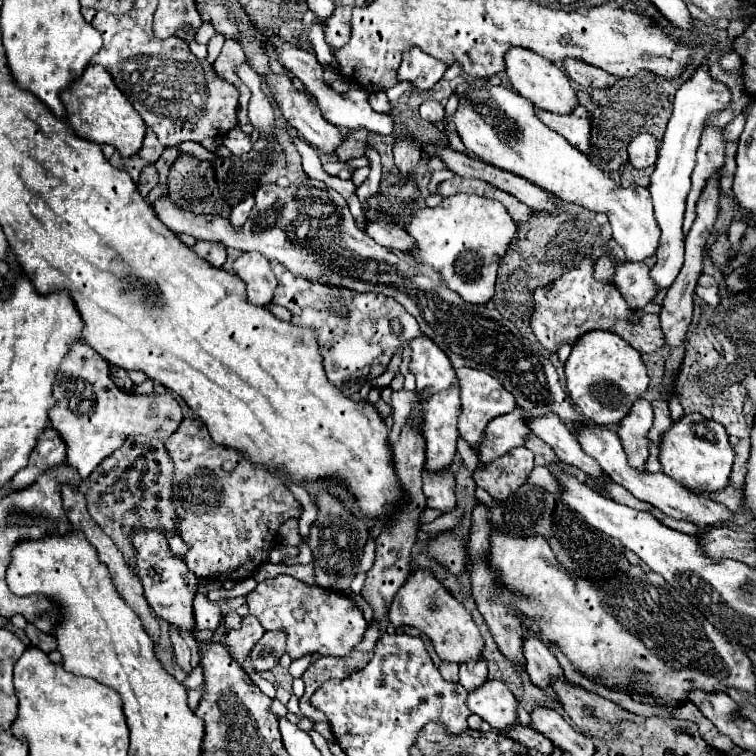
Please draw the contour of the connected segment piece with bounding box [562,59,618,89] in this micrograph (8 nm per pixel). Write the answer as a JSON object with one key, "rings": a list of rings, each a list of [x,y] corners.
{"rings":[[[566,59],[562,63],[566,75],[576,81],[578,85],[582,87],[598,87],[598,89],[608,89],[608,87],[614,87],[616,85],[616,77],[608,75],[606,71],[602,69],[594,69],[590,65],[582,65],[582,61],[570,61]]]}

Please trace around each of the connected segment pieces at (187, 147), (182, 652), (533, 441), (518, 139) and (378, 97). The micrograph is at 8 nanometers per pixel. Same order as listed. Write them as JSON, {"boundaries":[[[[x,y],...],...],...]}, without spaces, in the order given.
{"boundaries":[[[[182,143],[182,145],[178,145],[178,149],[180,149],[180,153],[192,153],[192,155],[196,155],[196,157],[200,157],[200,159],[216,161],[216,159],[219,158],[210,151],[206,151],[200,143]]],[[[170,627],[168,629],[170,633],[170,641],[172,641],[172,647],[174,647],[174,657],[176,657],[176,663],[184,669],[184,673],[190,673],[190,649],[188,645],[184,643],[184,639],[180,637],[178,629]]],[[[536,435],[530,437],[530,441],[526,441],[526,447],[536,455],[536,465],[550,467],[552,463],[558,463],[558,457],[552,451],[552,447],[548,443],[544,443],[542,439],[538,439]]],[[[472,79],[472,81],[460,83],[456,93],[460,95],[460,105],[454,115],[454,125],[468,151],[476,153],[482,161],[496,165],[498,169],[504,169],[508,173],[528,179],[530,183],[542,187],[544,191],[550,191],[552,195],[560,197],[562,201],[582,205],[584,209],[594,211],[594,213],[606,213],[610,219],[612,231],[614,231],[614,241],[618,241],[624,247],[628,261],[644,261],[646,257],[652,257],[656,253],[660,231],[658,231],[658,223],[654,219],[652,197],[646,187],[616,185],[614,179],[610,175],[602,173],[602,169],[598,169],[584,153],[574,149],[562,135],[558,135],[556,131],[546,127],[536,117],[536,111],[530,105],[530,101],[526,101],[522,95],[514,93],[512,89],[506,89],[502,85],[494,87],[486,79]]],[[[384,91],[372,93],[369,99],[369,103],[371,107],[379,113],[389,114],[391,111],[388,97]]]]}

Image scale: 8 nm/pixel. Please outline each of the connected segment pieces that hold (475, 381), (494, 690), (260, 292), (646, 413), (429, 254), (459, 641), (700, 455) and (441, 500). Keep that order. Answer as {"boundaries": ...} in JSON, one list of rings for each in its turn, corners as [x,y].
{"boundaries":[[[[456,369],[456,377],[462,389],[462,415],[458,419],[460,433],[466,433],[470,425],[486,425],[498,417],[516,409],[514,397],[494,381],[488,373],[478,369]]],[[[486,681],[482,689],[470,693],[468,707],[500,733],[518,725],[518,701],[502,681]]],[[[244,253],[234,261],[234,273],[248,285],[248,301],[252,305],[268,305],[278,285],[268,259],[260,253]]],[[[646,399],[634,401],[630,413],[618,423],[616,433],[622,437],[628,463],[644,471],[644,463],[648,459],[648,429],[652,427],[652,405]]],[[[462,193],[444,197],[434,209],[418,209],[408,223],[408,233],[416,239],[414,259],[432,265],[442,273],[446,287],[454,289],[464,301],[478,301],[478,305],[492,299],[500,255],[506,255],[518,239],[516,221],[500,201]]],[[[418,571],[408,577],[408,581],[396,593],[389,607],[388,619],[394,625],[394,629],[416,627],[424,635],[428,635],[430,641],[434,643],[434,649],[436,649],[442,663],[462,665],[468,661],[482,659],[484,639],[482,639],[476,623],[472,621],[470,611],[460,601],[456,601],[450,595],[450,591],[444,585],[440,585],[426,571]]],[[[686,413],[680,421],[672,423],[660,437],[660,465],[662,471],[686,485],[694,493],[712,493],[728,485],[734,451],[728,443],[728,435],[720,423],[714,423],[698,413]]],[[[424,469],[424,495],[426,495],[426,507],[440,509],[444,513],[452,511],[456,507],[456,495],[454,495],[454,473],[450,469],[442,469],[436,473],[430,473]]]]}

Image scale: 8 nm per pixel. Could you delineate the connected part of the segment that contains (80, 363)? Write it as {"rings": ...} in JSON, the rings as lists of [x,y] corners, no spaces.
{"rings":[[[84,341],[70,345],[62,367],[58,369],[52,395],[56,403],[48,411],[50,423],[68,445],[68,465],[72,465],[84,479],[104,457],[120,449],[130,437],[142,435],[166,441],[182,423],[182,409],[172,393],[136,395],[118,389],[110,379],[110,363],[98,357],[98,353],[94,353]]]}

